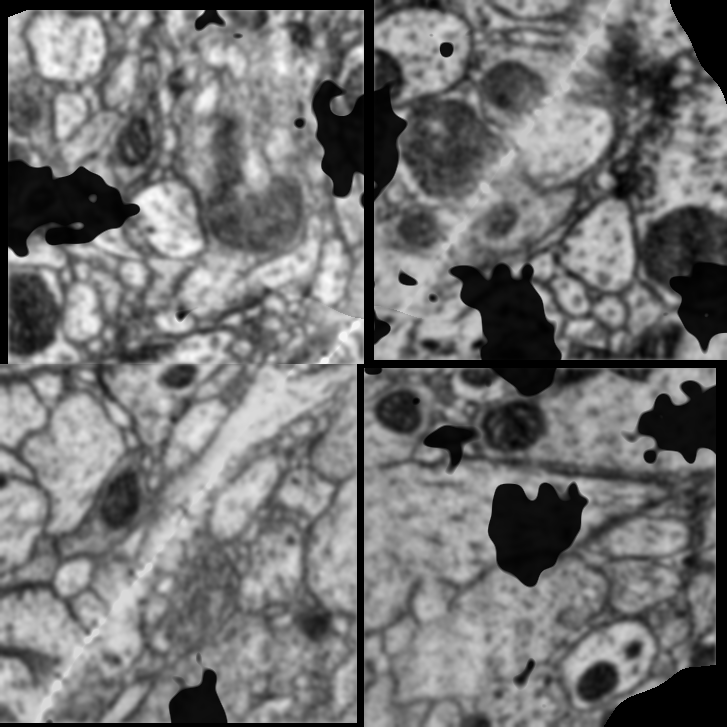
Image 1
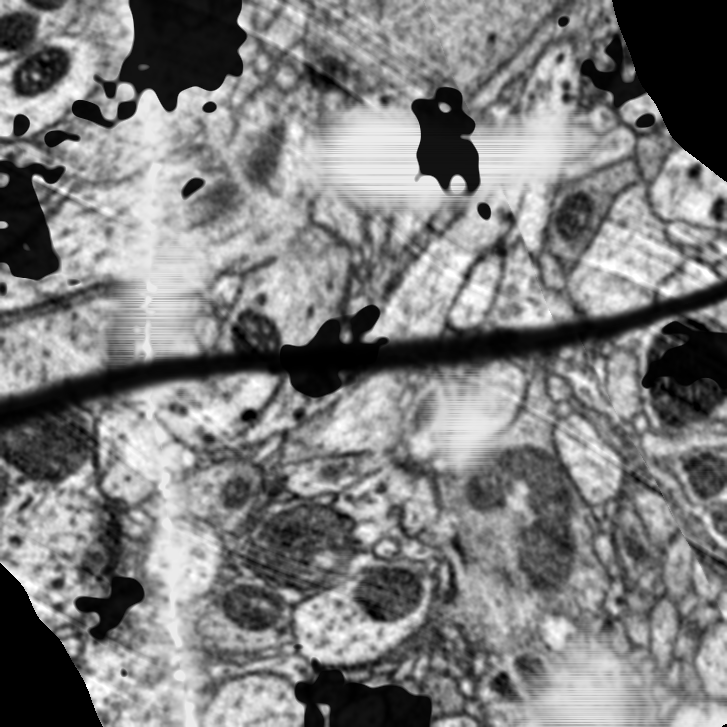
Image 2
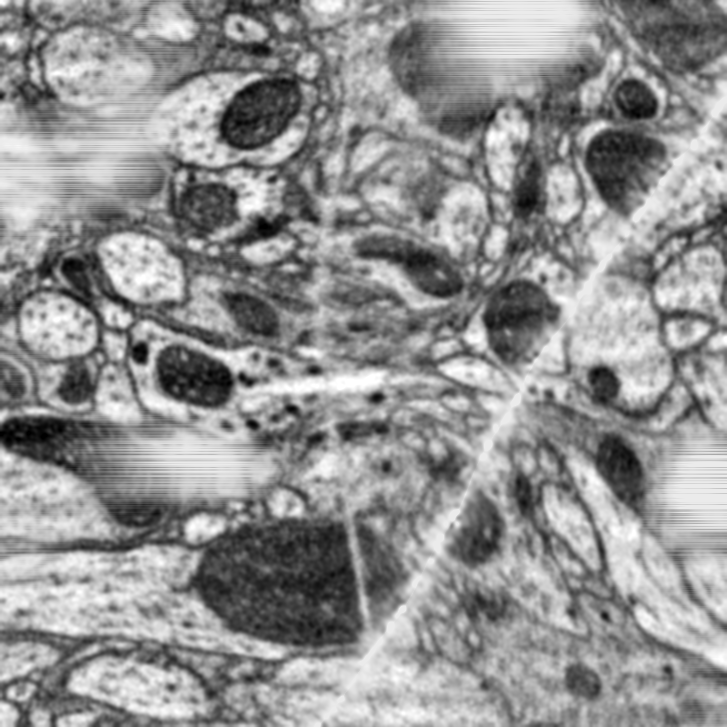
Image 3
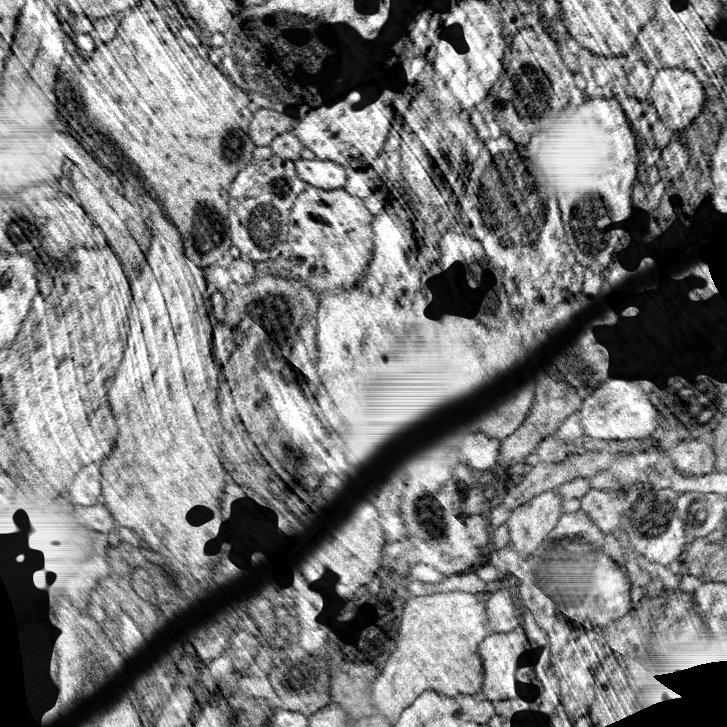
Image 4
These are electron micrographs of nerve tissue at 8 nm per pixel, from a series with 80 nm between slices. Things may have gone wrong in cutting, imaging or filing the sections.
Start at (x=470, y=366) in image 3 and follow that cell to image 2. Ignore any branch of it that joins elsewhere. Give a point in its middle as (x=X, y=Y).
(x=470, y=307)

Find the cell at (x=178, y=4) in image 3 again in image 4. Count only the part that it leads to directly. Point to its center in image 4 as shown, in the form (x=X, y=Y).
(x=677, y=95)

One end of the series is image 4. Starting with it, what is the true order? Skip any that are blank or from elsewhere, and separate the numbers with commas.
4, 1, 2, 3

